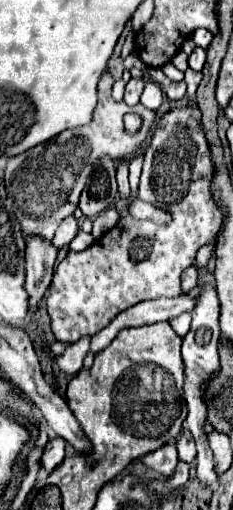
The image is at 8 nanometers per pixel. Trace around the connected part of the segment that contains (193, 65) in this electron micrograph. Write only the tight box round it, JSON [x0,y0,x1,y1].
[189,46,207,70]

